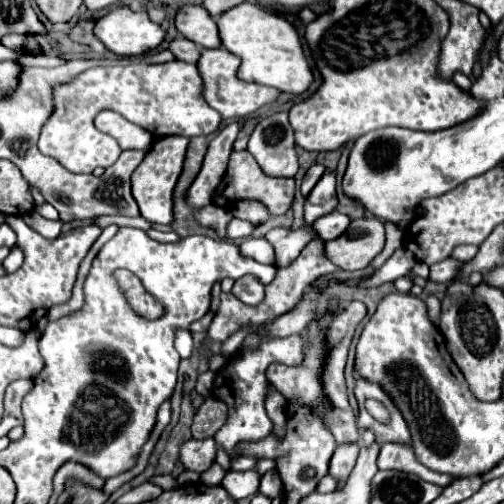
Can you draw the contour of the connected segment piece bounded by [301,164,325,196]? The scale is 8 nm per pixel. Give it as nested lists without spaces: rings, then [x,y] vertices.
[[[313,164],[313,166],[307,170],[305,178],[303,178],[301,194],[303,194],[303,196],[307,196],[307,194],[313,190],[313,186],[319,182],[319,178],[321,178],[323,174],[325,174],[325,166],[323,166],[323,164]]]

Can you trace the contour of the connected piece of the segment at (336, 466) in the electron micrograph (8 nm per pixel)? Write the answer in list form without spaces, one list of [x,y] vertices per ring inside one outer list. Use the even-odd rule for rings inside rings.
[[[343,444],[343,446],[337,446],[337,450],[335,450],[333,458],[331,458],[329,474],[337,476],[341,480],[339,486],[345,484],[345,478],[353,470],[357,456],[359,456],[359,444]]]

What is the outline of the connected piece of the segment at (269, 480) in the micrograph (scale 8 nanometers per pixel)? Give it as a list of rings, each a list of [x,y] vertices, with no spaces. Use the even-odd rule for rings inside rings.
[[[269,470],[263,474],[263,480],[261,480],[261,490],[259,490],[263,496],[267,498],[275,498],[283,492],[283,486],[281,486],[281,480],[277,478],[277,470]]]

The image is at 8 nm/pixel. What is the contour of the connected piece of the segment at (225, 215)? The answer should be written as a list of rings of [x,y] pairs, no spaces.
[[[213,204],[201,208],[195,212],[195,218],[199,220],[201,226],[207,226],[207,228],[213,228],[219,238],[225,238],[225,232],[227,232],[227,224],[231,222],[233,214],[229,210],[223,210],[223,208],[217,208]]]

